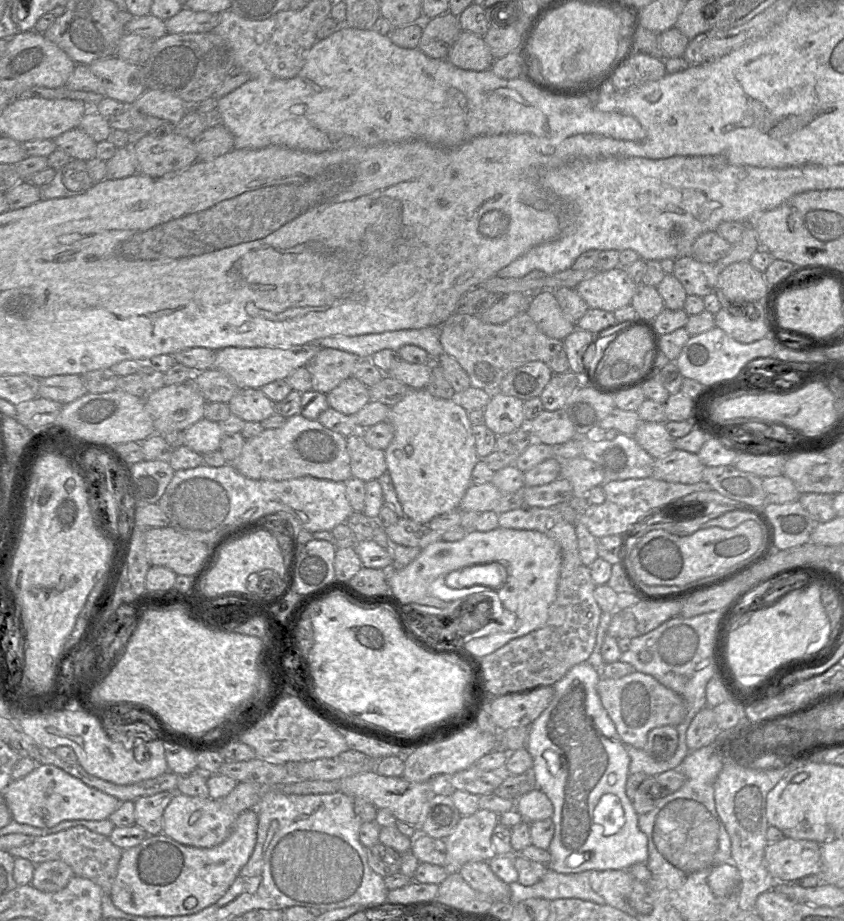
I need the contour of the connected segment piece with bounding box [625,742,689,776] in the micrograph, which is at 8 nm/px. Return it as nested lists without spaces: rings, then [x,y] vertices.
[[[681,742],[680,748],[677,746],[674,755],[666,761],[656,761],[644,749],[629,744],[625,744],[625,748],[630,757],[629,775],[641,772],[653,776],[671,769],[678,770],[678,766],[689,753],[686,742]]]

